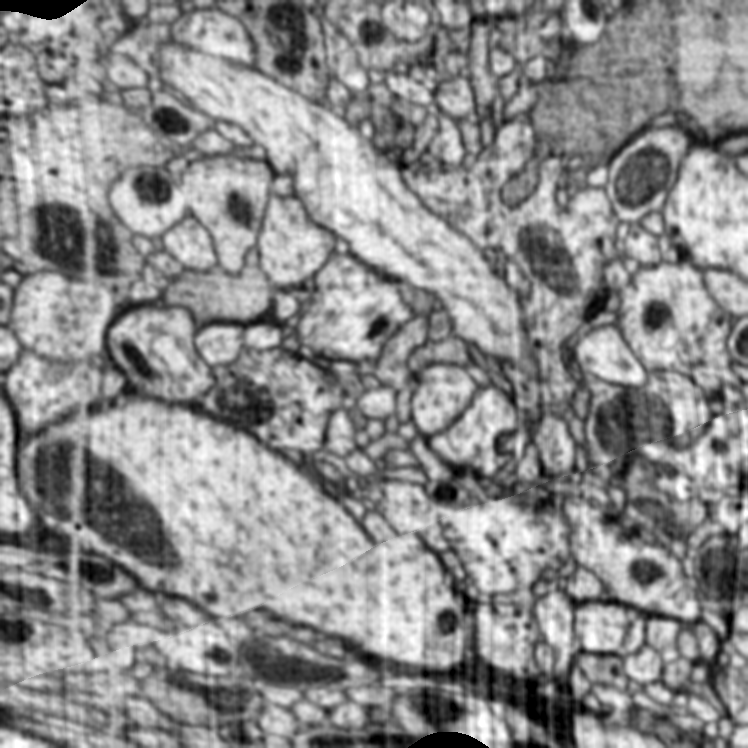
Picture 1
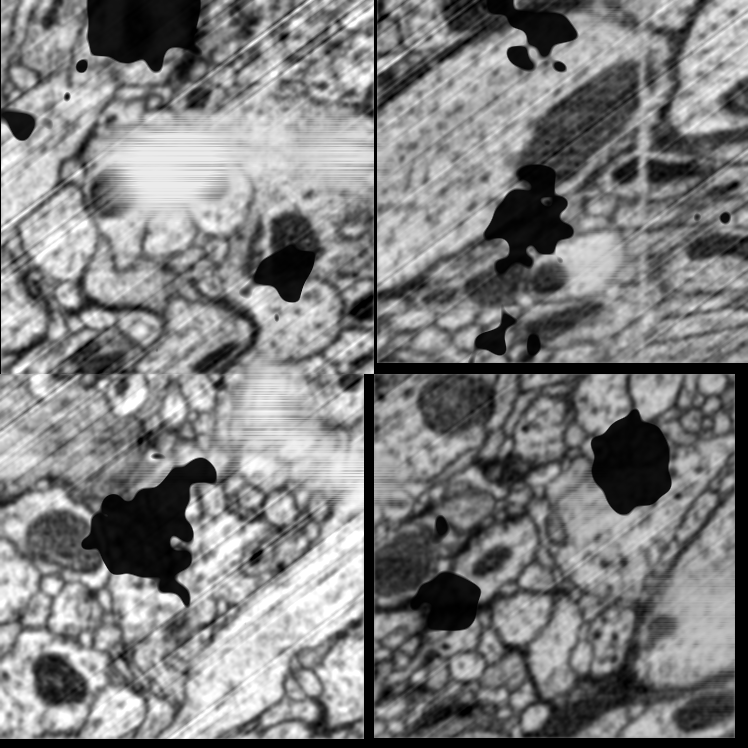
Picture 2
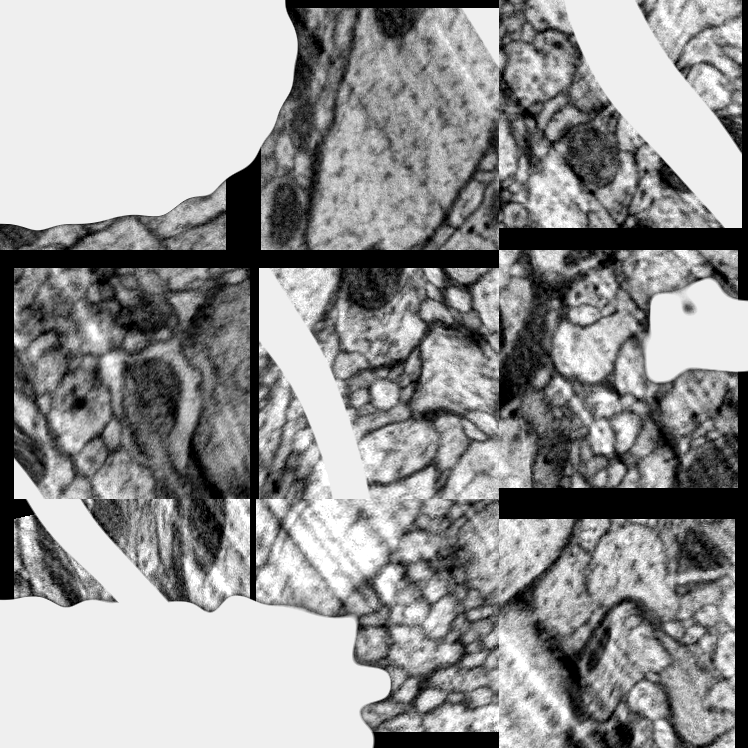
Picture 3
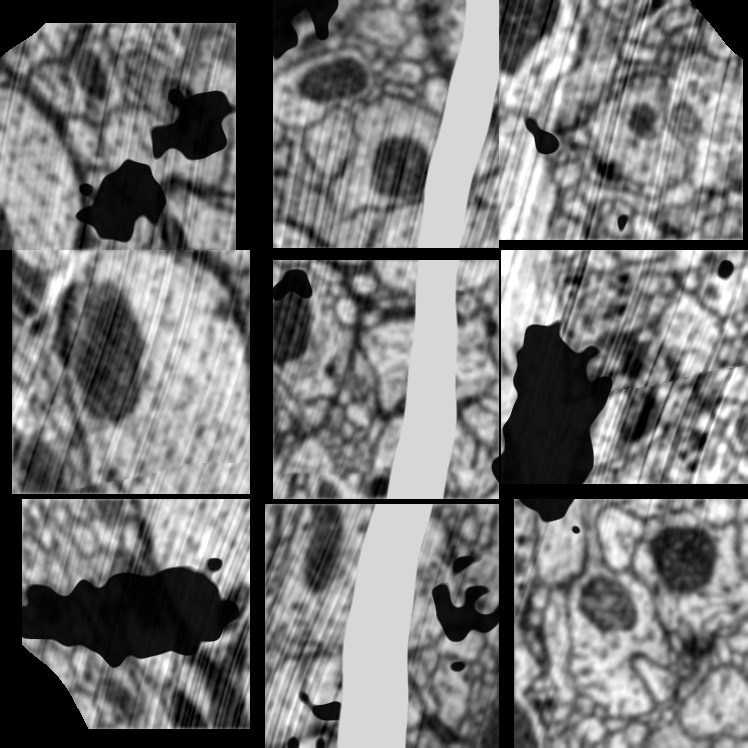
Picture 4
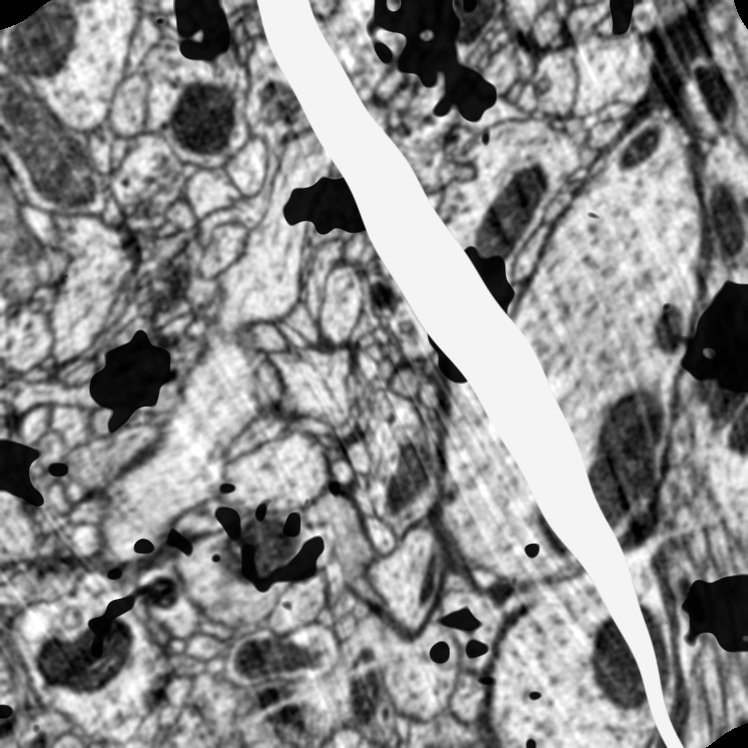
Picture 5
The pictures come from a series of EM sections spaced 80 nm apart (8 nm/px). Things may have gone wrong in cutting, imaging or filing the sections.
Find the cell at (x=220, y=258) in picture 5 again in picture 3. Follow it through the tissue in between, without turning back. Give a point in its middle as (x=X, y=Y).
(x=737, y=33)

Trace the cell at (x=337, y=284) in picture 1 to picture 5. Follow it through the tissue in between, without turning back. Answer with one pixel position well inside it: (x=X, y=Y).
(x=314, y=383)

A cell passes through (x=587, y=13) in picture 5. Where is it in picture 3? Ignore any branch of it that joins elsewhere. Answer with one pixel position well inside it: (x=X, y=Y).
(x=627, y=428)

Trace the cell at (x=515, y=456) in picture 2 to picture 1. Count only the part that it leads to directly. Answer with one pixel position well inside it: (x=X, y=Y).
(x=559, y=451)

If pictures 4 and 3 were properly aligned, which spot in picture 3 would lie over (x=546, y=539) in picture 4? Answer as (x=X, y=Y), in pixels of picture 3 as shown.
(x=575, y=80)

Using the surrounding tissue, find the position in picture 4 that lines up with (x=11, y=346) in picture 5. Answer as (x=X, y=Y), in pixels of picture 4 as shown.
(x=736, y=283)

